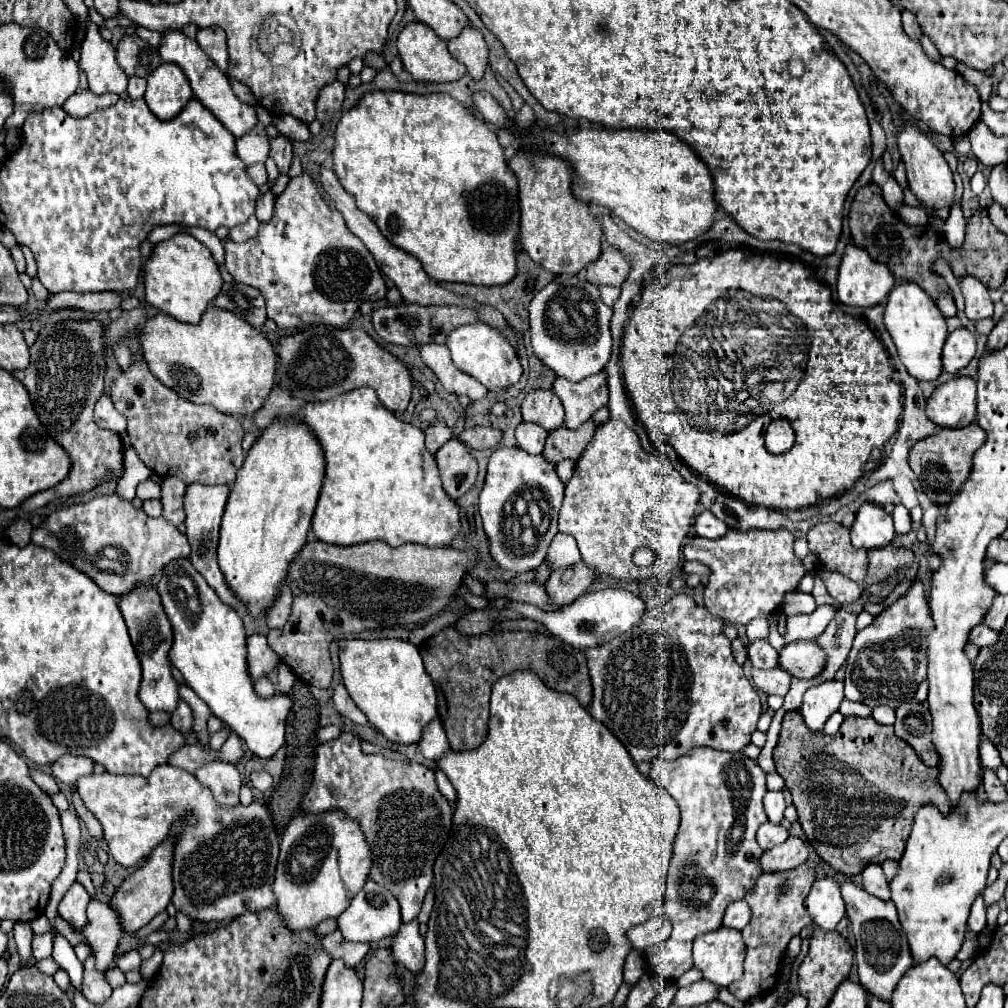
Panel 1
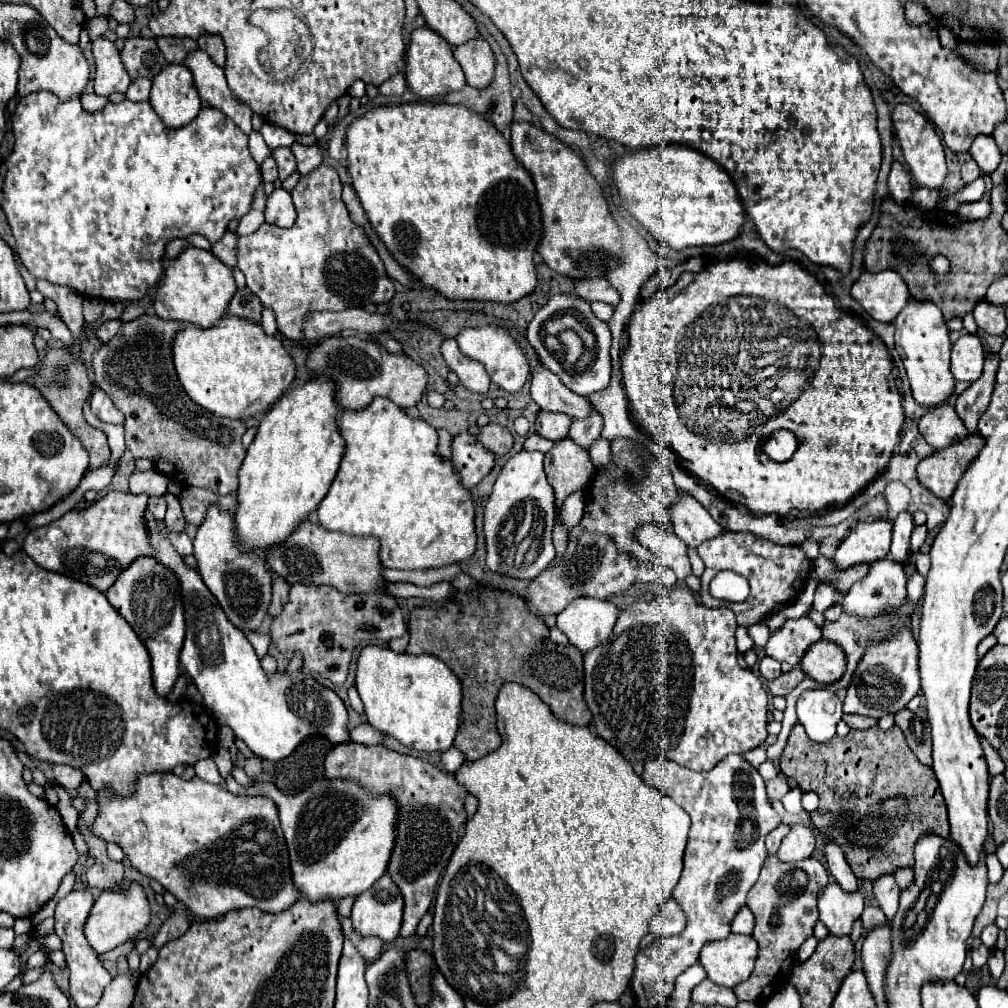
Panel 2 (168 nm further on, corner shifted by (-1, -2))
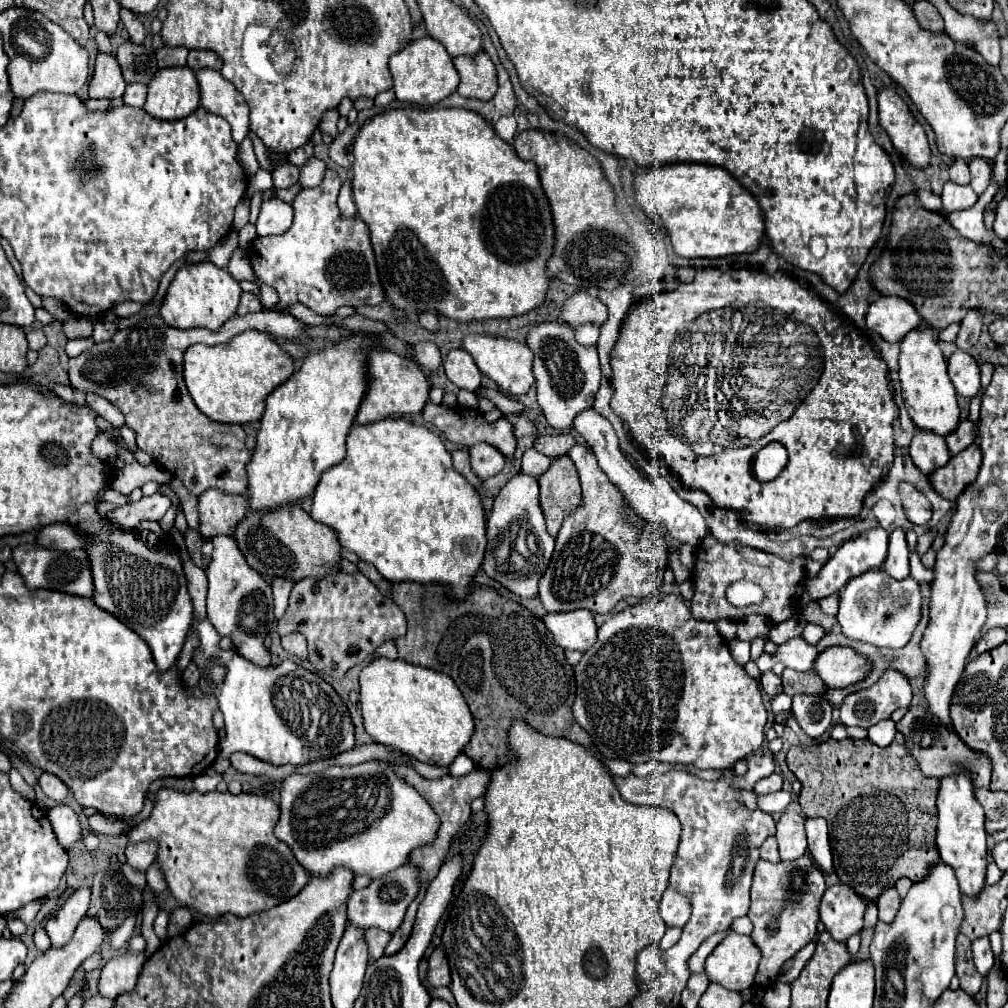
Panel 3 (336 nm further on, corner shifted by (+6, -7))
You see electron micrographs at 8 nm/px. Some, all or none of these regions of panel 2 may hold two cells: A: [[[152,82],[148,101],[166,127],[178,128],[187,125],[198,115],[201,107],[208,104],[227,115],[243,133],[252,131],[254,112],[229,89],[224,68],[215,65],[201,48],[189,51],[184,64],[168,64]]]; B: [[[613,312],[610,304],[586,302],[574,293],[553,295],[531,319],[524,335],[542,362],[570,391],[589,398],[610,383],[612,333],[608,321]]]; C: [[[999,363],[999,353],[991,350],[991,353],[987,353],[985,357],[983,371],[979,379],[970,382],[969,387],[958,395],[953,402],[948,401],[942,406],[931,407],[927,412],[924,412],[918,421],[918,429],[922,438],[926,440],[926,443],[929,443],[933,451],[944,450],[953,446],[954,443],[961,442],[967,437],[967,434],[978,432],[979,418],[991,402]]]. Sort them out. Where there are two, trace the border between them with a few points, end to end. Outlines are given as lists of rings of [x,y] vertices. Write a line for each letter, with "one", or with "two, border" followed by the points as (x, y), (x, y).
A: two, border (184, 63), (193, 77), (198, 97), (203, 104)
B: two, border (590, 302), (592, 311), (599, 318), (607, 322)
C: two, border (953, 402), (958, 417), (964, 423), (969, 433)

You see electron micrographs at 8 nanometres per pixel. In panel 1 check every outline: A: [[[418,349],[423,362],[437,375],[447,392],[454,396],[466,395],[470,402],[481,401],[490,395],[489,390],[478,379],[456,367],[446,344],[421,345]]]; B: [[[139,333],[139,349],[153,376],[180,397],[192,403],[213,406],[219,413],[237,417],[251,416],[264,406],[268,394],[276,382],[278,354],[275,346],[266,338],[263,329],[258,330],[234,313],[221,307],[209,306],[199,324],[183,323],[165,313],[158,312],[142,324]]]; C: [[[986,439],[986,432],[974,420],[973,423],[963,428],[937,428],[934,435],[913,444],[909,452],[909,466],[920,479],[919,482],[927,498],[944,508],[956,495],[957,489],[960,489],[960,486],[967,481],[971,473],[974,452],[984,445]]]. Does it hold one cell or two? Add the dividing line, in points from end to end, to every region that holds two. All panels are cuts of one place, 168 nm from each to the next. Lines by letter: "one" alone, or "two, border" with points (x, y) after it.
A: one
B: one
C: one

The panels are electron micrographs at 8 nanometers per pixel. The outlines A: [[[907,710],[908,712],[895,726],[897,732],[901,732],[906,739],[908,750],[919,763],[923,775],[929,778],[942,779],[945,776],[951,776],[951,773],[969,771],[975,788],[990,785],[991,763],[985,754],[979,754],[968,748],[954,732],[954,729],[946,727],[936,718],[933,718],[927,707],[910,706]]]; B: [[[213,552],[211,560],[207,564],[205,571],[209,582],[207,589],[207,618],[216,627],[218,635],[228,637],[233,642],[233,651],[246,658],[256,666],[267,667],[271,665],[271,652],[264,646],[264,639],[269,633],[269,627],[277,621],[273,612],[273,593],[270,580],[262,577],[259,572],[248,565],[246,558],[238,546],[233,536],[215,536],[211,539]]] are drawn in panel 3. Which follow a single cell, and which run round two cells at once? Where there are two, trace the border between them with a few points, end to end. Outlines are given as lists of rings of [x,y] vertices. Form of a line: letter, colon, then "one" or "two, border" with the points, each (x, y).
A: one
B: one

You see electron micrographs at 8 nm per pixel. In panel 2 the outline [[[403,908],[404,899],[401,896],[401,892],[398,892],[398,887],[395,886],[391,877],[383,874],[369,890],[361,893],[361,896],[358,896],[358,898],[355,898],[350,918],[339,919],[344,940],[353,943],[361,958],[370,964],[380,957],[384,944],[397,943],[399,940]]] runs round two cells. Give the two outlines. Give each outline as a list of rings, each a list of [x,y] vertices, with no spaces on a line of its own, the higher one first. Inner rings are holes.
[[[383,874],[369,890],[355,898],[350,913],[352,928],[360,935],[379,937],[383,944],[397,943],[403,908],[401,892],[391,877]]]
[[[347,917],[340,918],[339,924],[341,924],[344,940],[353,943],[357,952],[365,962],[370,964],[372,961],[375,961],[380,957],[384,944],[379,937],[364,936],[356,933],[352,928],[350,918]]]

